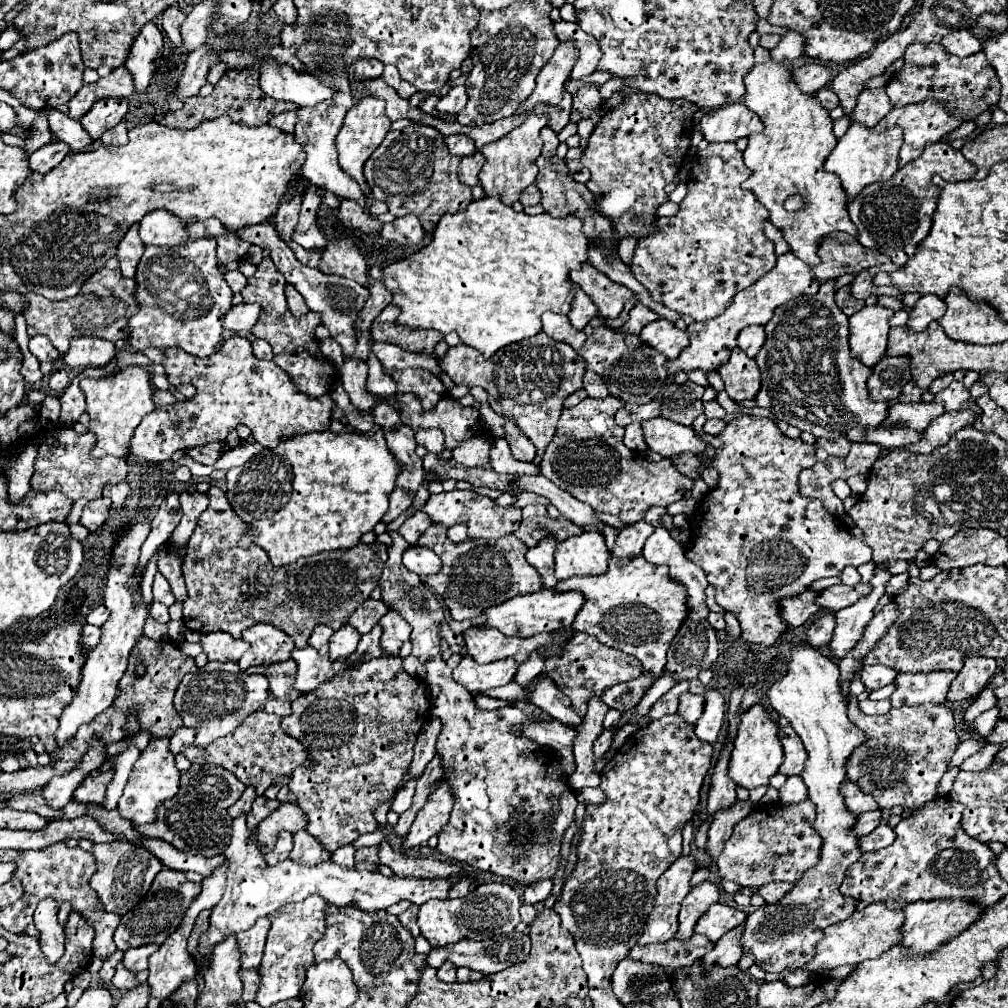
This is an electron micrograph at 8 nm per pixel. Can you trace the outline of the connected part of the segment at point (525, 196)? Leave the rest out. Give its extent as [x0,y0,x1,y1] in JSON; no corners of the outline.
[519,184,539,206]

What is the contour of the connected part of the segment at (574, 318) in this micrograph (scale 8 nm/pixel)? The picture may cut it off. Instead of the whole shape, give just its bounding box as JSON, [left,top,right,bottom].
[567,290,597,330]

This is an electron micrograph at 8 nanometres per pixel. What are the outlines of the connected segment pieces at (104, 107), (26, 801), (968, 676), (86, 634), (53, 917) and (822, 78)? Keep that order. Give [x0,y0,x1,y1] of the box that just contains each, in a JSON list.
[[81,98,129,140],[5,792,63,820],[947,656,997,702],[81,624,101,656],[33,898,65,962],[791,62,833,94]]

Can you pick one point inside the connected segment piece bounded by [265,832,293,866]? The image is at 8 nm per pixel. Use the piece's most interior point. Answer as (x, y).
(281, 851)

